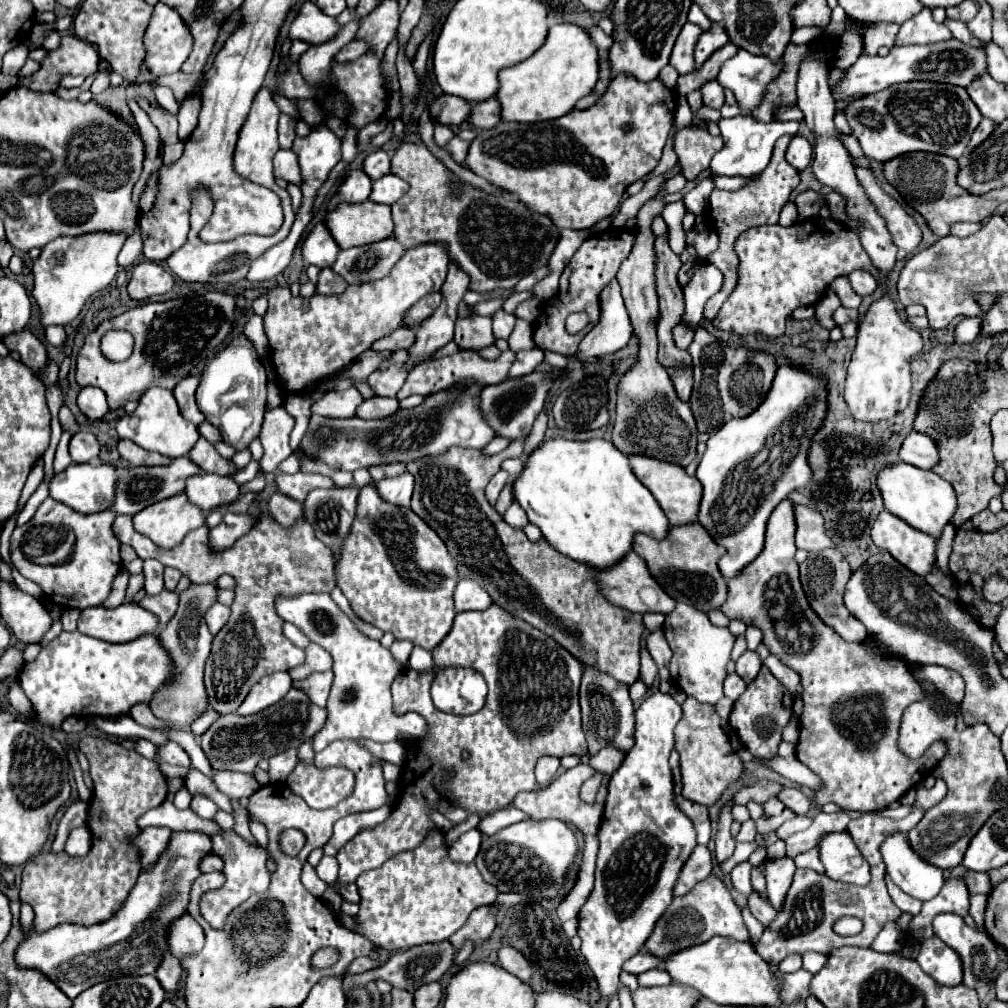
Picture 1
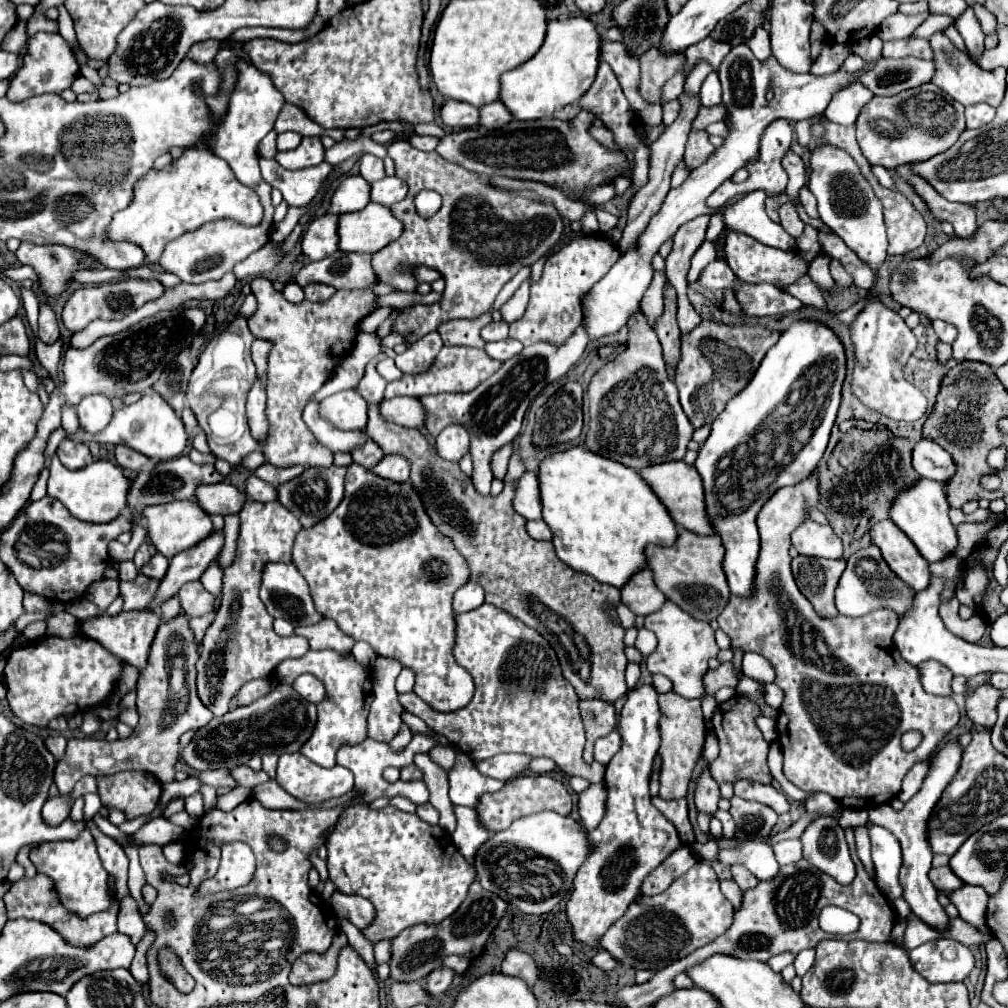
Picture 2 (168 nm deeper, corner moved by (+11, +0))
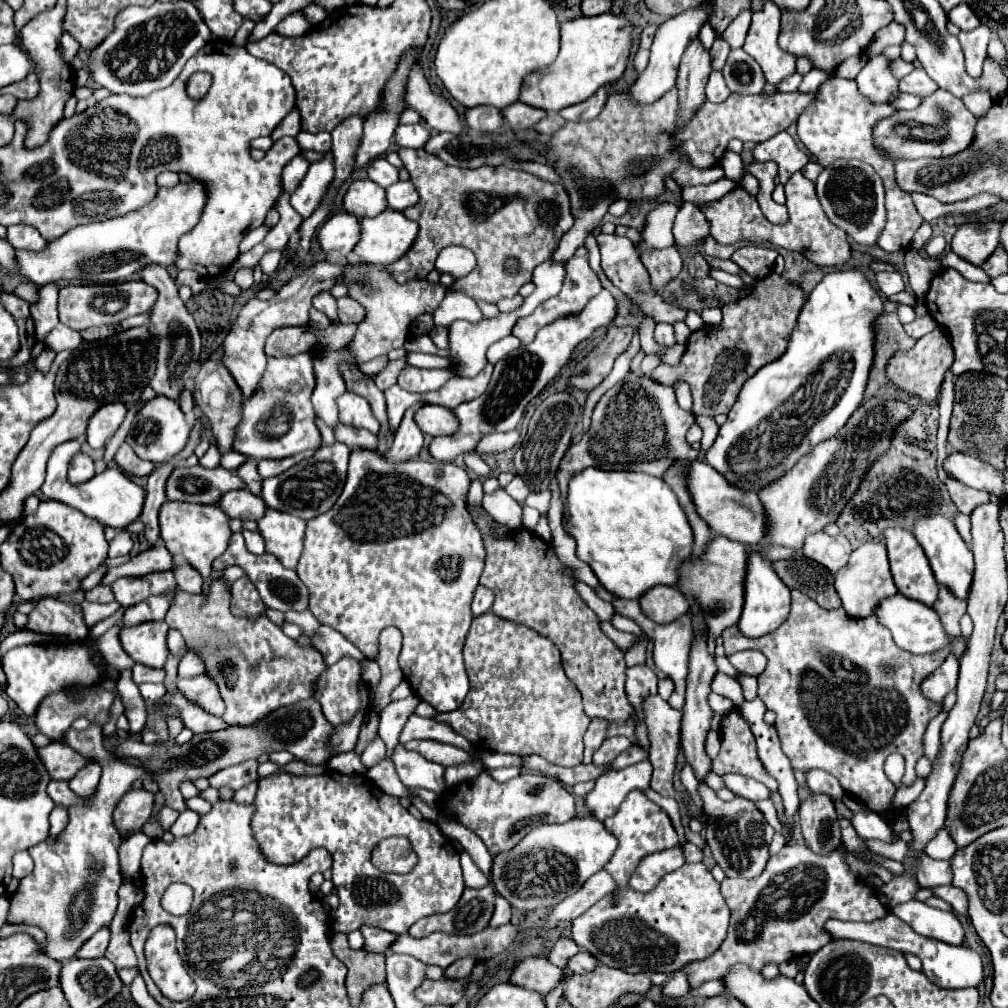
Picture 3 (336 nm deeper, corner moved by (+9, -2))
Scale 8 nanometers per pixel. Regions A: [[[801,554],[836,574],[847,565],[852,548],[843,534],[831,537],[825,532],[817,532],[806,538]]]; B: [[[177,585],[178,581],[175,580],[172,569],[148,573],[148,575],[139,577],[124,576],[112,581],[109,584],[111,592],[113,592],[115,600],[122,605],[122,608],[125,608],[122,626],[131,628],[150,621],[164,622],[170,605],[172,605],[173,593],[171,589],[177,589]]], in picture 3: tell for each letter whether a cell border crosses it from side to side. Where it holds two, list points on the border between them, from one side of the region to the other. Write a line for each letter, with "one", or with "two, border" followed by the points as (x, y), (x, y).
A: one
B: two, border (172, 595), (148, 596), (125, 608)

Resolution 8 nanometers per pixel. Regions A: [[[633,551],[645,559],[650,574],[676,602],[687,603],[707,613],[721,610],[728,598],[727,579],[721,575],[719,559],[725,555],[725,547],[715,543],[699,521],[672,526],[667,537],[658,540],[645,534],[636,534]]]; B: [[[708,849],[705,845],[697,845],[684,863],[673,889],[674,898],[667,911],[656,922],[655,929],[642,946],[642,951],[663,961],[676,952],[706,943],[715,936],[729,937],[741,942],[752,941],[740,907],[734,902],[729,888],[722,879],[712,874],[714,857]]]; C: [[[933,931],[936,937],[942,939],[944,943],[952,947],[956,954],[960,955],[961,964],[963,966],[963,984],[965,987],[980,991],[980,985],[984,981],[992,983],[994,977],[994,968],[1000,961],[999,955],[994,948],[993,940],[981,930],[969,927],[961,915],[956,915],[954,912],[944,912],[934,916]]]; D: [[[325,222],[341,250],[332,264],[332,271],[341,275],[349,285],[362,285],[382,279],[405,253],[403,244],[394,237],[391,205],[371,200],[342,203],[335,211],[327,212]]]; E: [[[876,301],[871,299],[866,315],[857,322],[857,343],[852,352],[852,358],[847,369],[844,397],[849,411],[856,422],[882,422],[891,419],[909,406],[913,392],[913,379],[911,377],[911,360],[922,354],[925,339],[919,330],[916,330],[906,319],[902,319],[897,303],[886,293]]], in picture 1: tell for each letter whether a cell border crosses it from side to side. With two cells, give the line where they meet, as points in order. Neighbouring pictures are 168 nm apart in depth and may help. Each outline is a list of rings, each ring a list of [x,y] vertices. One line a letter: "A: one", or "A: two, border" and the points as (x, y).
A: one
B: two, border (711, 874), (700, 880), (685, 894), (674, 896)
C: one
D: two, border (393, 237), (389, 236), (376, 242), (356, 245), (341, 250)
E: one

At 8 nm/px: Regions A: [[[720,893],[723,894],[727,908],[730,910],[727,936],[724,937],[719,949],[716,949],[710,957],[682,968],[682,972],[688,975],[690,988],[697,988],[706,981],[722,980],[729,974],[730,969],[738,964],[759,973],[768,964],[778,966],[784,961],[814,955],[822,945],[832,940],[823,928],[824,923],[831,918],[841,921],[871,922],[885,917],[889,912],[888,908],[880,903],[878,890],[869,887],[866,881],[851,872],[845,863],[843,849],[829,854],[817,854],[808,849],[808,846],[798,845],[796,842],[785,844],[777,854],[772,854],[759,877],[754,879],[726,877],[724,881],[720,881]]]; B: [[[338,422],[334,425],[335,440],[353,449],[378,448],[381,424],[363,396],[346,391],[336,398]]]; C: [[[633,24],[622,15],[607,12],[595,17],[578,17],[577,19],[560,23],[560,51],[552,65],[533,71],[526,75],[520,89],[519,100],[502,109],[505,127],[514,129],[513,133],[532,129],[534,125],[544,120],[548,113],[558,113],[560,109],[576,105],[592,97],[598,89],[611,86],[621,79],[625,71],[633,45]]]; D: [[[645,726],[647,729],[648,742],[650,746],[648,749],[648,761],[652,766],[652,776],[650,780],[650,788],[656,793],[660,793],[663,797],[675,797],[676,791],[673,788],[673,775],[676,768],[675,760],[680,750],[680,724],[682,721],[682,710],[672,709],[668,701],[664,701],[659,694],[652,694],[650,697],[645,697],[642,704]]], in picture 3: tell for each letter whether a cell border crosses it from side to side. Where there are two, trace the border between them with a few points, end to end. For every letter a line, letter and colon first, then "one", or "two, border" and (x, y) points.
A: one
B: two, border (338, 422), (366, 428), (377, 435)
C: two, border (519, 100), (542, 108), (547, 113)
D: one

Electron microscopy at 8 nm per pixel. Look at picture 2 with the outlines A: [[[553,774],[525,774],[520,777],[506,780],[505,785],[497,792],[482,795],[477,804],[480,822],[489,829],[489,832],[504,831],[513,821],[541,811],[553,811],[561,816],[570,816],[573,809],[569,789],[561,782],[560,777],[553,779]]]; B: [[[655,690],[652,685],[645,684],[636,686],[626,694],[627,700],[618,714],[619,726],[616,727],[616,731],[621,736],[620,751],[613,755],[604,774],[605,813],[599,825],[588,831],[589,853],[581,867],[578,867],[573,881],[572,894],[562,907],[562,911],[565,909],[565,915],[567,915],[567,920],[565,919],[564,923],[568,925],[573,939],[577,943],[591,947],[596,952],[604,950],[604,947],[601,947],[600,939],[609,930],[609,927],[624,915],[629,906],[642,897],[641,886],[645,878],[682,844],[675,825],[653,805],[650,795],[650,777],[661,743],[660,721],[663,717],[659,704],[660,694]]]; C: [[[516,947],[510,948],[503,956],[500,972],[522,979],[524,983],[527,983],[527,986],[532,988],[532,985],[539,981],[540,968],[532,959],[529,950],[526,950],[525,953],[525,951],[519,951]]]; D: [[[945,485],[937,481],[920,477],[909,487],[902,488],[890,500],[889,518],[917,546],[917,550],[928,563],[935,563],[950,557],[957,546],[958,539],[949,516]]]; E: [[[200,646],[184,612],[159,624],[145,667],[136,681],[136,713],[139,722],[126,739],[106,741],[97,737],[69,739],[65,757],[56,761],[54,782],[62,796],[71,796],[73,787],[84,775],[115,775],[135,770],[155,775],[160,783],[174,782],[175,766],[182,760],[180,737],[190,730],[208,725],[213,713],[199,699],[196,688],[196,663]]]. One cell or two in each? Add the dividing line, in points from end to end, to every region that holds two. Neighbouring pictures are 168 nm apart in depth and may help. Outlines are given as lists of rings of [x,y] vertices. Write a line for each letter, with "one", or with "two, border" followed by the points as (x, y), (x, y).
A: one
B: one
C: one
D: one
E: one

